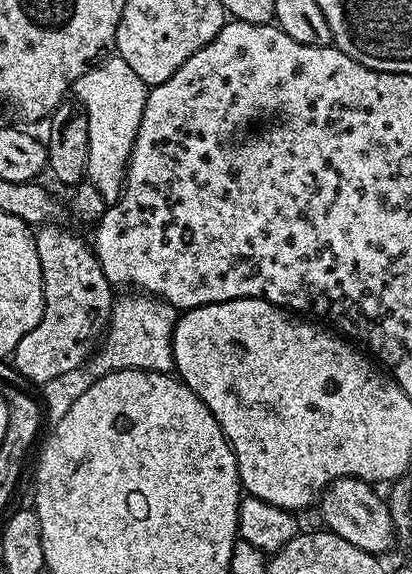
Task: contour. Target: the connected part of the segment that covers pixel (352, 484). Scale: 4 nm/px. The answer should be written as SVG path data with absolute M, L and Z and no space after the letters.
M339 478L320 495L318 510L333 534L342 536L342 540L350 540L350 544L354 544L354 548L362 548L362 552L384 556L392 546L396 529L387 501L376 490L379 489L374 488L373 483L364 482L361 478Z

